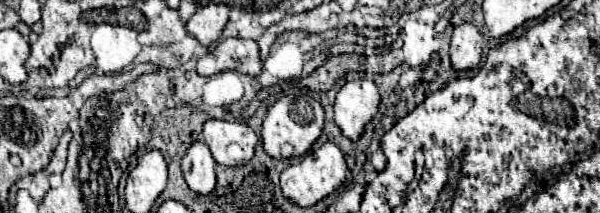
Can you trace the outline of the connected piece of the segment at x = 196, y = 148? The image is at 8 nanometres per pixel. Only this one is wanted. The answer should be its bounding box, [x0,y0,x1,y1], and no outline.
[182,141,216,195]

